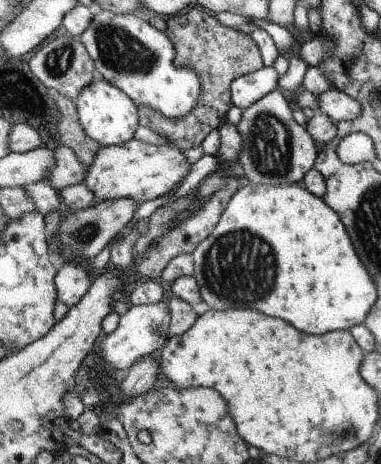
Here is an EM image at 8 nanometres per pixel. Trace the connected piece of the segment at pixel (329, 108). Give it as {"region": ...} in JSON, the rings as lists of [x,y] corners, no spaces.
{"region":[[[329,88],[315,97],[318,101],[317,110],[321,111],[323,115],[327,115],[335,124],[347,120],[353,121],[361,115],[359,101],[335,88]]]}

